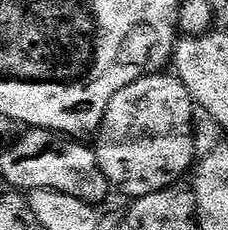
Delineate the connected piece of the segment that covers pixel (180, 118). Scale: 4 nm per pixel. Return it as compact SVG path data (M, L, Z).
M171 73L144 75L121 89L109 101L93 143L99 168L110 186L120 187L132 200L176 186L197 159L195 111L197 115L197 104L189 89Z

